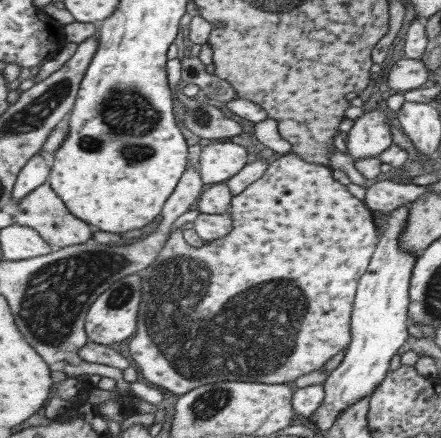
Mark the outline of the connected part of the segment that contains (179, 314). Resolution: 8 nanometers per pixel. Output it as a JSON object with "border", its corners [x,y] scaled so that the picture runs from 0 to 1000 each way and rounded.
{"border":[[[646,349],[617,368],[590,406],[578,409],[551,436],[522,454],[524,525],[506,541],[469,559],[438,566],[413,541],[410,518],[388,530],[370,555],[351,594],[315,621],[320,685],[306,763],[290,783],[293,813],[333,877],[374,888],[392,902],[415,902],[447,881],[488,872],[578,872],[594,877],[658,877],[669,863],[723,845],[762,808],[785,795],[794,779],[794,721],[814,632],[828,621],[859,541],[850,537],[844,489],[821,457],[800,450],[782,422],[753,404],[737,379],[692,370],[671,352]]]}

